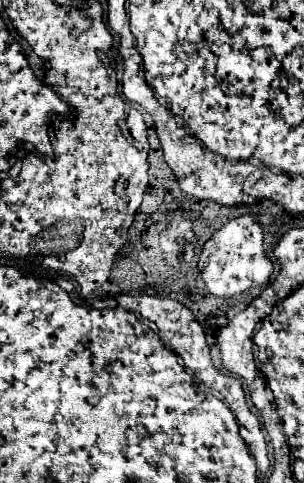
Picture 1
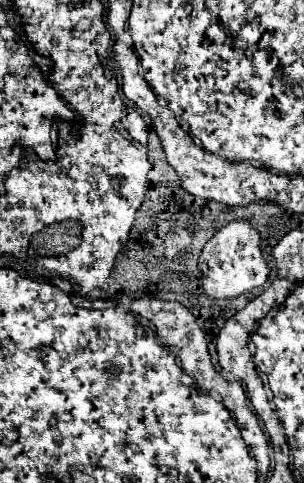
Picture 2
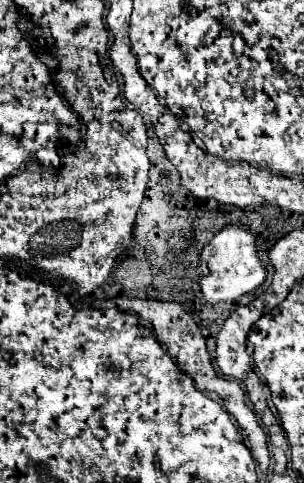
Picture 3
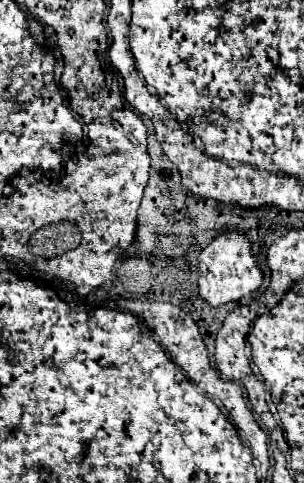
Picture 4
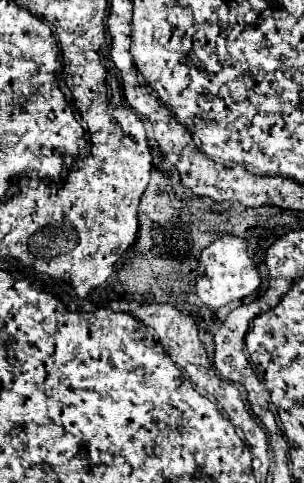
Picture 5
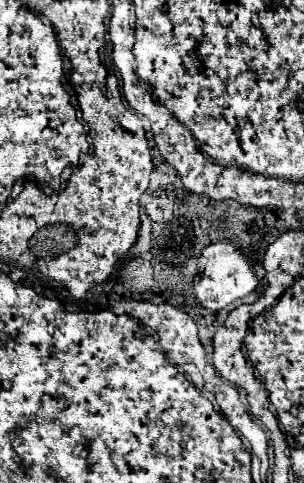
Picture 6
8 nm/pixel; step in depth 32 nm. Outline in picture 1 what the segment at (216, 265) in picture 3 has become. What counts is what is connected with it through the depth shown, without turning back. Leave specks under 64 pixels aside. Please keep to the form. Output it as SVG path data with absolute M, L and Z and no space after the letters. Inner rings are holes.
M244 214L240 218L230 220L218 232L214 232L200 252L198 268L202 272L208 290L216 296L236 296L248 288L268 284L274 272L274 264L266 256L262 226L256 222L256 216Z

